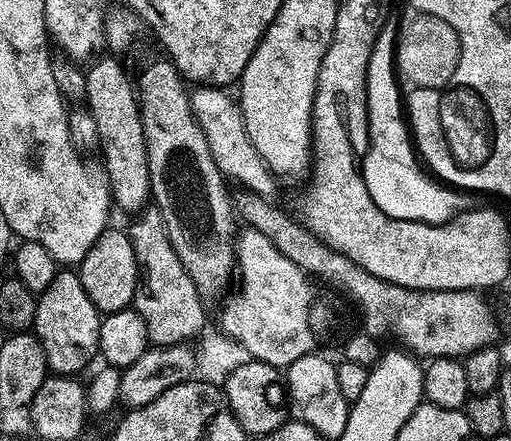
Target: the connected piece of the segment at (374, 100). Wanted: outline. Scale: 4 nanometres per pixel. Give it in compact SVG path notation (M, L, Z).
M386 23L371 51L371 63L367 67L369 149L361 163L361 174L375 207L379 207L379 211L383 211L394 221L422 221L424 225L442 225L458 213L468 213L474 208L475 201L465 191L453 191L449 197L450 190L434 180L419 160L411 136L411 125L401 106L403 98L395 68L396 40L397 25Z

